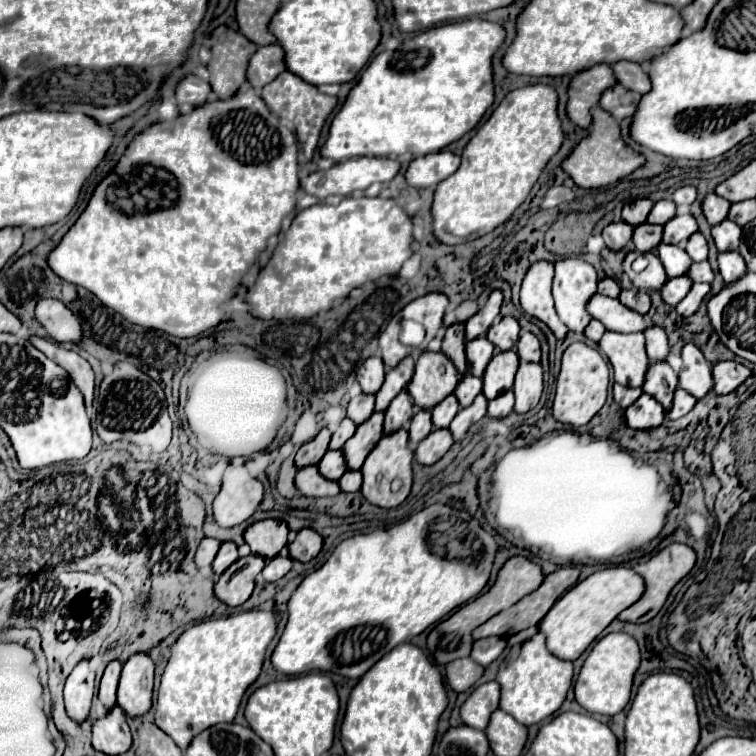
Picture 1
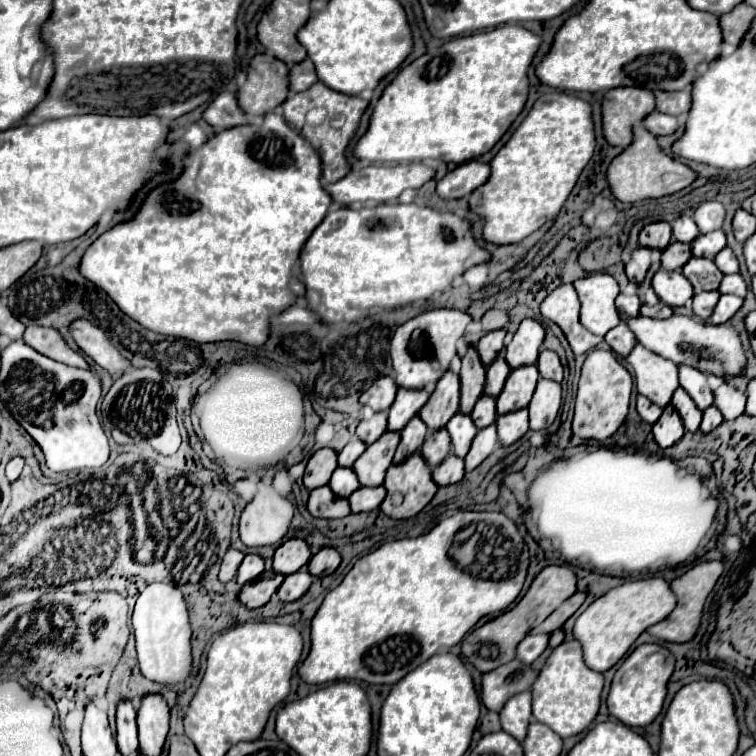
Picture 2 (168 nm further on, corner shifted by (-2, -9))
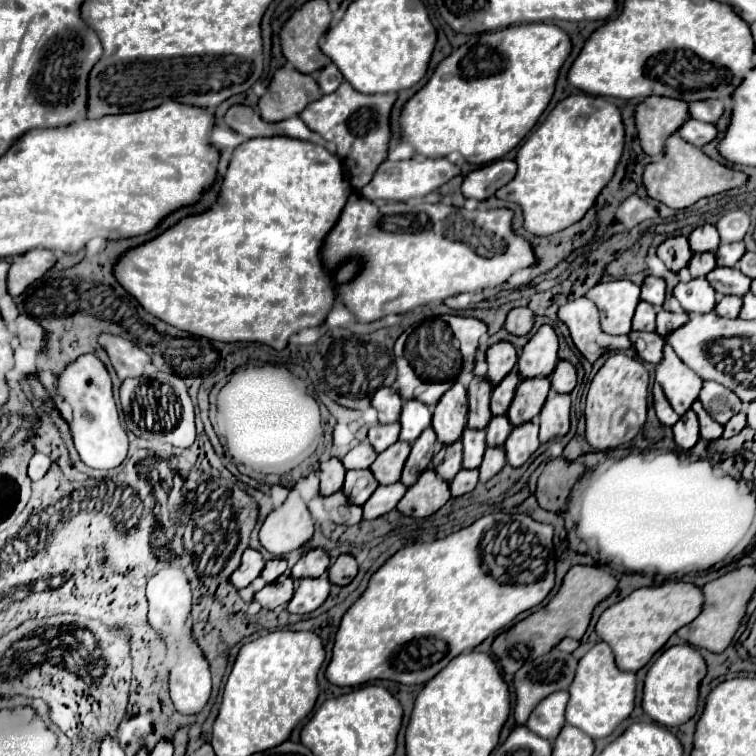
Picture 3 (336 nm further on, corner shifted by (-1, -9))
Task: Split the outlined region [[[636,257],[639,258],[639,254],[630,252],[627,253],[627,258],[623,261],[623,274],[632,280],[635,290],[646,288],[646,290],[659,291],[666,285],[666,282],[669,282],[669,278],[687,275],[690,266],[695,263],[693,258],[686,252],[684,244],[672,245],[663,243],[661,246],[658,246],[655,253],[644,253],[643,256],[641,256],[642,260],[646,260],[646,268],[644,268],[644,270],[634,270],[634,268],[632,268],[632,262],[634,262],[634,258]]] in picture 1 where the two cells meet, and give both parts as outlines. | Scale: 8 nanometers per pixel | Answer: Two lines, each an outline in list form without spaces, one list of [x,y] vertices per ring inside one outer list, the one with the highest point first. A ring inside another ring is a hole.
[[[663,243],[655,250],[658,258],[661,258],[662,265],[666,269],[669,278],[681,277],[689,273],[689,268],[695,261],[688,252],[686,252],[684,244],[672,245]]]
[[[636,252],[627,253],[627,258],[623,261],[623,274],[629,277],[634,283],[635,290],[646,288],[646,290],[661,290],[669,282],[669,275],[662,265],[661,258],[655,253],[644,253],[642,260],[646,260],[644,270],[634,270],[632,262],[639,254]]]

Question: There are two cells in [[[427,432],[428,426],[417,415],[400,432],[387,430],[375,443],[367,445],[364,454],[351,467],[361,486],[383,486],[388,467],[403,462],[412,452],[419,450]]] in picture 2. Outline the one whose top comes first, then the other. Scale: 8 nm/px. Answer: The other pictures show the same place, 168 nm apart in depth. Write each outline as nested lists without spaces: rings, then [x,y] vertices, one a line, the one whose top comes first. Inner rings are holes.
[[[417,415],[410,419],[400,433],[400,441],[393,457],[393,464],[403,462],[412,452],[417,451],[424,444],[428,426]]]
[[[387,430],[375,443],[367,445],[364,454],[351,467],[361,486],[383,486],[386,470],[393,464],[399,441],[399,432]]]

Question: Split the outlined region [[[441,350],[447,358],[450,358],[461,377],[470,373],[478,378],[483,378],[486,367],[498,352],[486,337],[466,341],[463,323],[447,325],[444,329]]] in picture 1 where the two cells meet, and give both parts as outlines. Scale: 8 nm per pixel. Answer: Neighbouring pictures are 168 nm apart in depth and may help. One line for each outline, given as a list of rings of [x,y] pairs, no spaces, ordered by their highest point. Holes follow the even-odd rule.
[[[456,323],[447,325],[444,329],[443,342],[441,344],[442,353],[450,358],[461,377],[469,373],[469,366],[466,358],[466,336],[465,324]]]
[[[479,337],[473,341],[467,341],[466,358],[469,373],[473,374],[474,377],[483,378],[486,367],[489,366],[497,352],[497,348],[486,337]]]

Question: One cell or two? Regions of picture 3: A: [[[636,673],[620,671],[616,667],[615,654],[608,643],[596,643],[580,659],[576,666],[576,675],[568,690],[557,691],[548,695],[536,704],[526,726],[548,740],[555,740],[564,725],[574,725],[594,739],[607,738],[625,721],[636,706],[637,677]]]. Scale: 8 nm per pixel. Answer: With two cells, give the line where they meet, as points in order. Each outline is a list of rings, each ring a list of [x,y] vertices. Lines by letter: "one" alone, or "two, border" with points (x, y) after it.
A: two, border (568, 690), (565, 710), (567, 723)

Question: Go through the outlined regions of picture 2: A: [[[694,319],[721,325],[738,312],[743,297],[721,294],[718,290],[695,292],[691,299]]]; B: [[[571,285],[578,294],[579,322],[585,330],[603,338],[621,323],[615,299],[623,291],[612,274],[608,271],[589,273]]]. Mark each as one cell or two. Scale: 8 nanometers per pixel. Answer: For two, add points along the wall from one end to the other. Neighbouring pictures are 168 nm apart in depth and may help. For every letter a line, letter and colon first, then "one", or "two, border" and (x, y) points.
A: two, border (720, 293), (711, 309), (708, 320)
B: one

